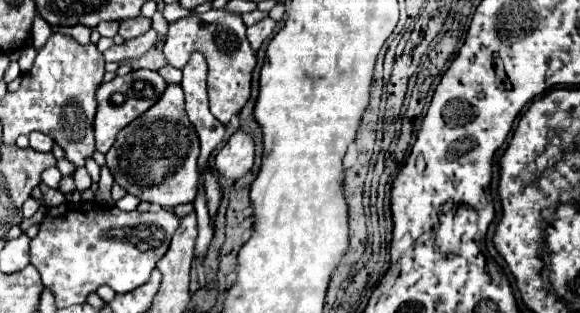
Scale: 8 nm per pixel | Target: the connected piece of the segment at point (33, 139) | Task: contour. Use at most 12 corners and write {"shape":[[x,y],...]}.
{"shape":[[43,132],[29,134],[29,146],[49,152],[53,140]]}

